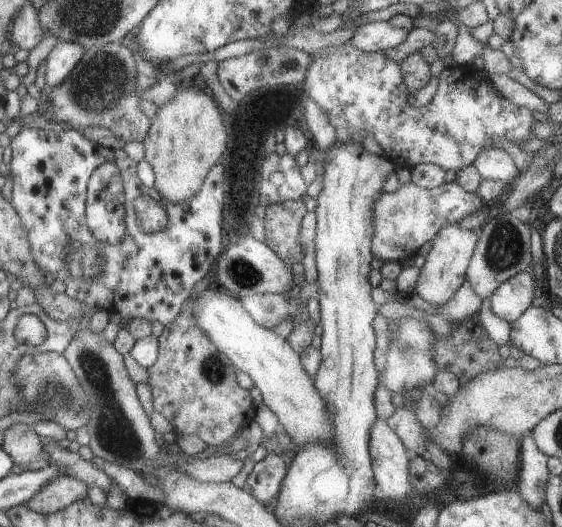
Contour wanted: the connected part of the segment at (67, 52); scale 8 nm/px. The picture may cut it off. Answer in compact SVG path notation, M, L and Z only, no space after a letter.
M72 41L56 42L54 47L46 55L46 74L44 75L45 85L54 87L68 75L68 72L80 57L84 49L78 46L78 43Z

